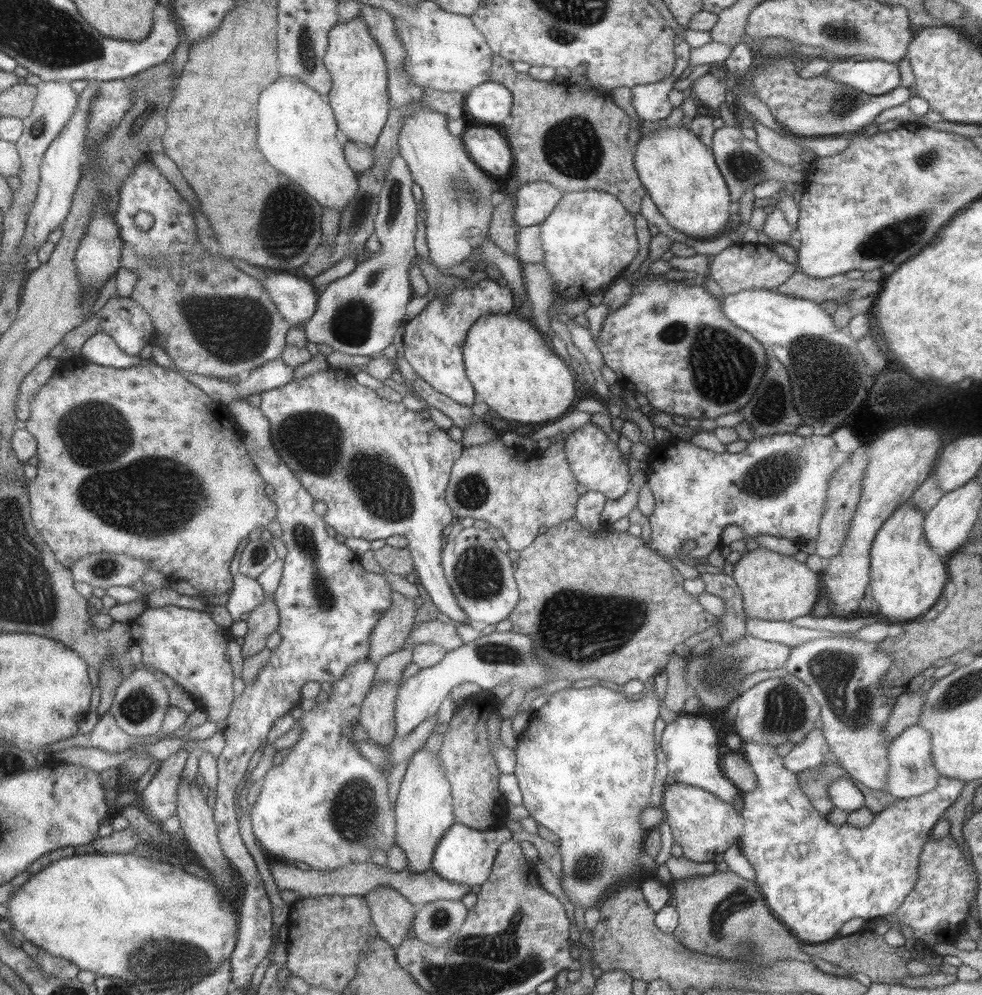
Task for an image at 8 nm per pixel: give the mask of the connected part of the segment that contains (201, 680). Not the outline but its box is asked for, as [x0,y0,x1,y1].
[129,605,236,728]

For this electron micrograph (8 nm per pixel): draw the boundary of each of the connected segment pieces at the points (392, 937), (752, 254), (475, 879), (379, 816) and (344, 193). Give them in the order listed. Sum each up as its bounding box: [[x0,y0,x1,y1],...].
[[364,886,417,950],[708,243,798,295],[431,823,513,886],[249,659,396,870],[258,78,360,212]]

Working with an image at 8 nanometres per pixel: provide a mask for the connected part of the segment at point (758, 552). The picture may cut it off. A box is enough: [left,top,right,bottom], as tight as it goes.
[731,547,820,621]

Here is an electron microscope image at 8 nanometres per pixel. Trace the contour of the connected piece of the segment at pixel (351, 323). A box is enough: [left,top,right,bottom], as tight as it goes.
[294,154,417,356]

